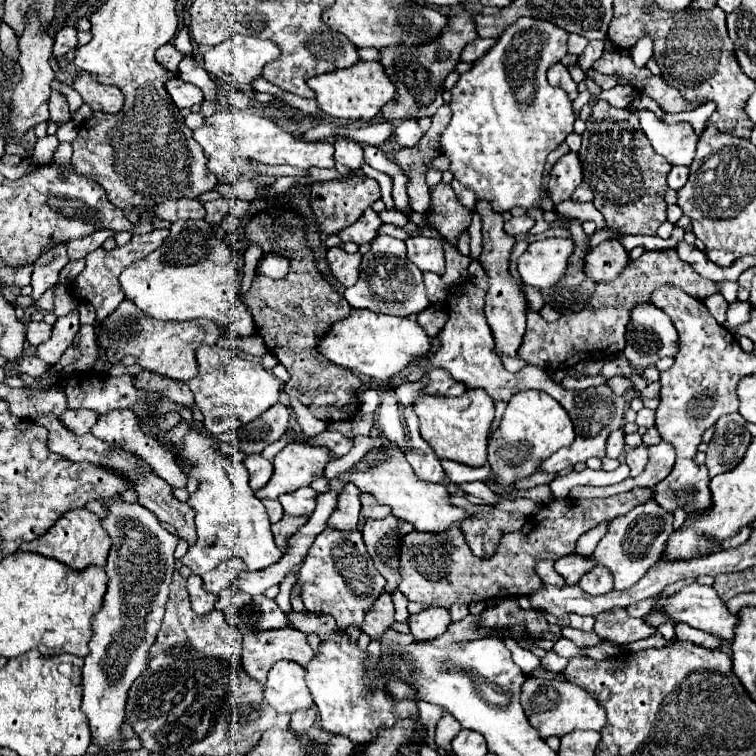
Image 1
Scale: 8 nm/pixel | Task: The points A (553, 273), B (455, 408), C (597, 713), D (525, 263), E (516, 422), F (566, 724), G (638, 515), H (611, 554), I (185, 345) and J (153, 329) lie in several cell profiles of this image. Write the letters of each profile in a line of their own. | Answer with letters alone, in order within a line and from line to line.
A D
B
C F
E
G H
I J

